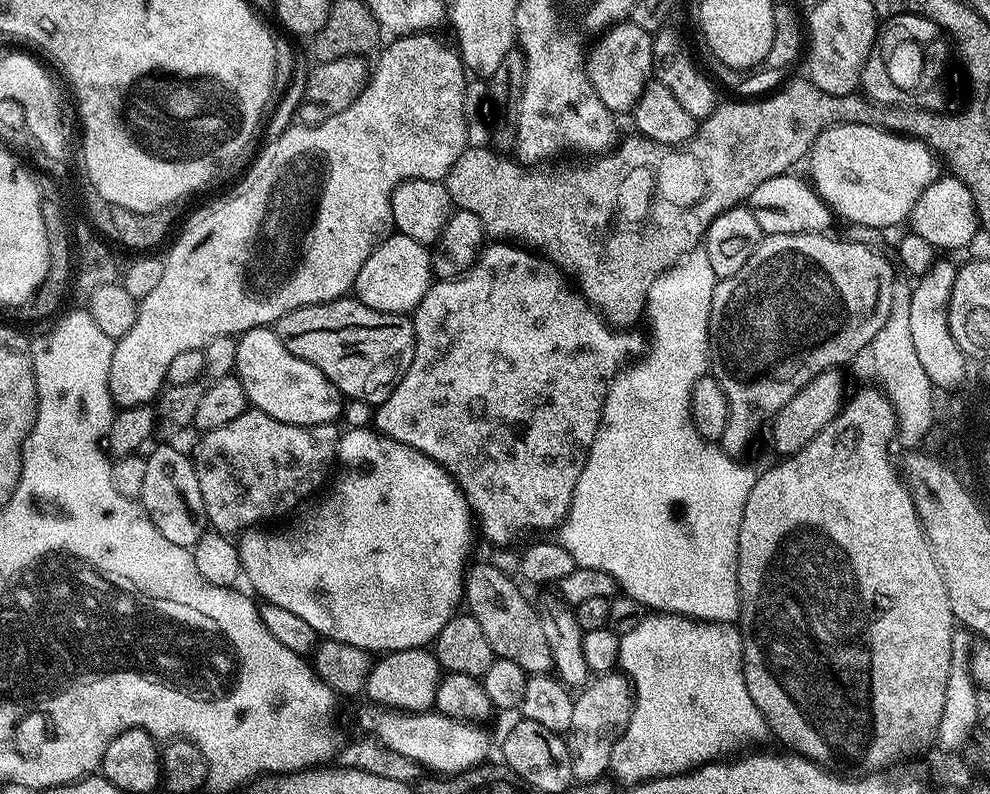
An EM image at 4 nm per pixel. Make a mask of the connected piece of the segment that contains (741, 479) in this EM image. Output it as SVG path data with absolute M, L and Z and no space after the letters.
M703 246L688 253L671 270L663 272L654 282L648 295L646 309L646 320L649 320L654 328L655 343L652 346L652 353L641 364L621 371L609 386L604 409L600 415L600 424L596 428L596 437L588 448L588 457L582 474L578 478L578 486L574 490L568 518L558 529L558 535L560 535L558 540L566 550L570 550L570 554L579 567L605 569L616 580L616 587L623 595L642 602L645 609L653 613L670 612L673 616L687 616L689 620L699 620L709 624L727 624L735 621L740 615L738 530L742 526L742 510L746 510L746 498L750 498L750 490L754 490L758 472L757 469L739 464L741 461L737 457L729 456L713 441L702 439L690 414L690 394L694 382L698 382L698 378L705 375L710 368L708 323L710 322L710 302L714 298L716 282L714 270L710 270L710 258Z

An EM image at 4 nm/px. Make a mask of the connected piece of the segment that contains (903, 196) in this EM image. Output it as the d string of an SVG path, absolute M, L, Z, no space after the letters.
M836 124L824 129L812 143L812 150L806 165L812 171L810 183L824 203L837 217L861 224L864 228L892 228L911 217L918 198L926 186L938 179L933 149L924 141L899 132L889 132L875 124Z

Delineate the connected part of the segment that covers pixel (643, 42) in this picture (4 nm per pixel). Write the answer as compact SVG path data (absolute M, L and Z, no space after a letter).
M621 22L612 25L587 49L586 67L590 86L594 86L594 94L602 98L602 106L606 106L614 114L631 113L637 98L653 79L652 38L653 33L642 30L642 26Z

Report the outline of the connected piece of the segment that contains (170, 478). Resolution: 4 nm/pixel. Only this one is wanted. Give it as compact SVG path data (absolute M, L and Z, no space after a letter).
M160 444L152 453L147 453L146 475L138 499L150 522L154 522L162 535L169 542L174 542L174 546L191 550L198 538L202 538L208 524L208 515L202 502L202 490L198 487L198 474L187 451L179 452L168 444Z

